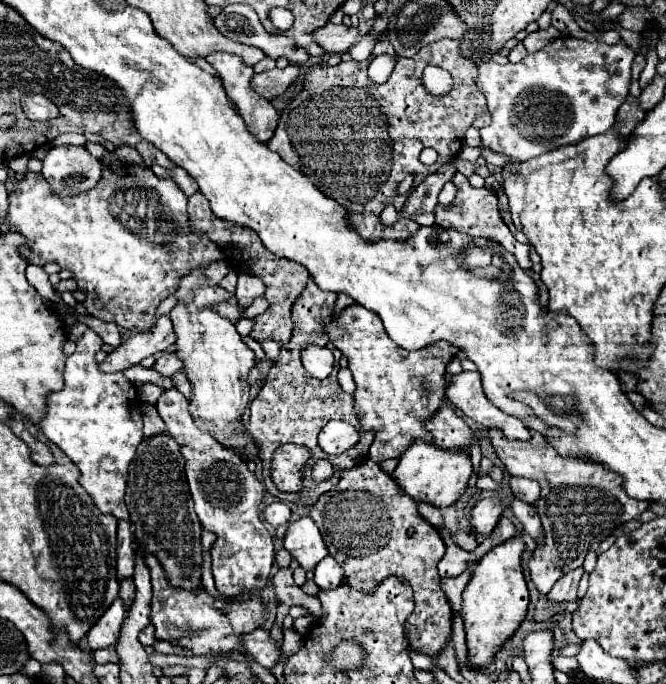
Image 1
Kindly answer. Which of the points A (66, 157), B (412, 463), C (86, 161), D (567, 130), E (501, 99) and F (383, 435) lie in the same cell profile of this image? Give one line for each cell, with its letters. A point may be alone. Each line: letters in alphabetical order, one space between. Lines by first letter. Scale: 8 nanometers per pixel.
A C
B
D E
F

